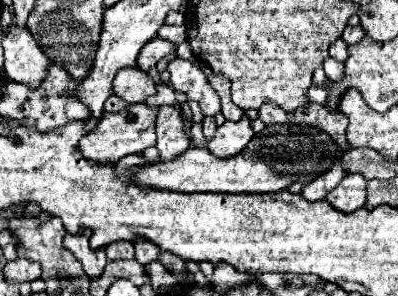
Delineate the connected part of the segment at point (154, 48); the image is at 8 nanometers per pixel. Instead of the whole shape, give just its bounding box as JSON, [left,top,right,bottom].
[137,37,177,71]

